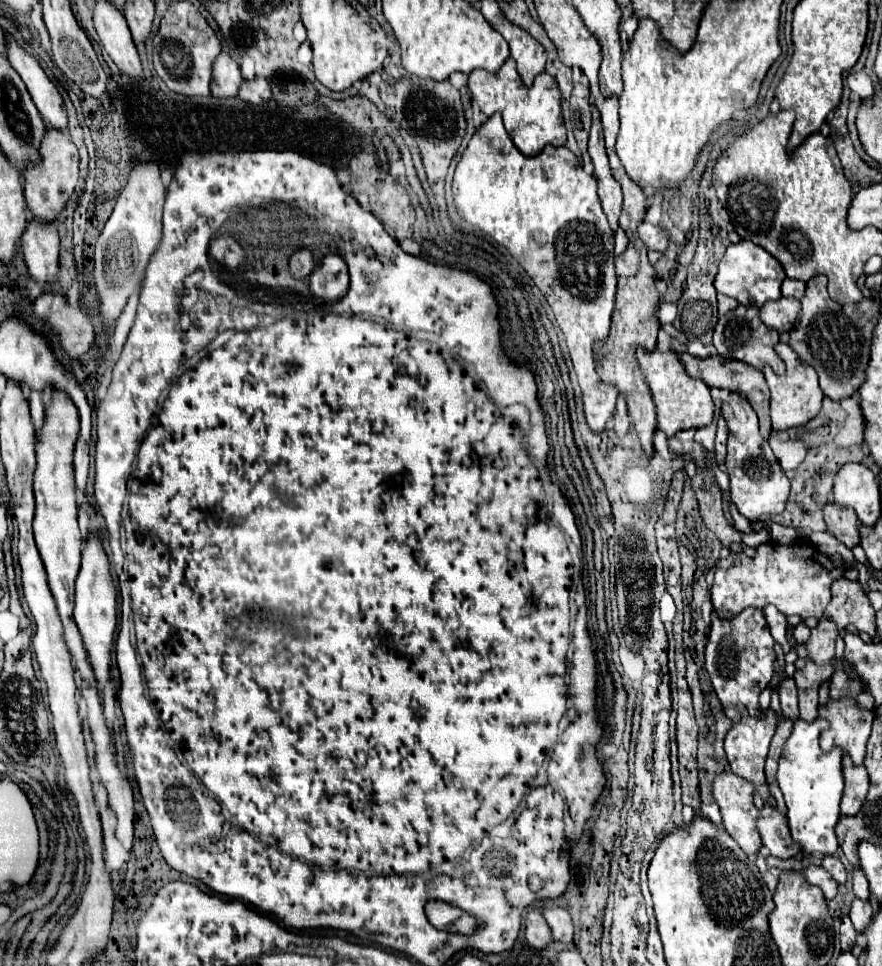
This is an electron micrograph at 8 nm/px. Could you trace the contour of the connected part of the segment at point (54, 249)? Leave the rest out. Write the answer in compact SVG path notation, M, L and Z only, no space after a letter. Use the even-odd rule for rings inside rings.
M29 215L21 249L29 273L39 283L53 283L59 275L59 235L55 225L41 225Z

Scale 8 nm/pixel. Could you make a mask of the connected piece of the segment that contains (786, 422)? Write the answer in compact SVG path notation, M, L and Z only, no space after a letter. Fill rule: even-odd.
M777 343L775 353L785 361L785 375L775 375L771 369L763 369L763 375L767 379L767 385L771 389L771 421L775 431L783 431L789 427L799 427L817 417L823 401L823 391L817 383L817 373L811 369L811 365L799 361L797 353L787 343Z

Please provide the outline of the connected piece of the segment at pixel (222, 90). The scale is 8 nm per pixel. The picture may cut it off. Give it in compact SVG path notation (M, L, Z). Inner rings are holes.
M219 53L213 63L213 81L211 81L211 95L215 97L235 97L239 91L243 77L239 65L227 55Z

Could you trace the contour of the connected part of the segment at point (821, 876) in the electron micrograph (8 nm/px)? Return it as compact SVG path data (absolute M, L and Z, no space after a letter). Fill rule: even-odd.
M809 865L807 871L805 871L805 879L811 883L811 885L817 885L823 889L825 893L825 899L833 899L837 895L837 887L839 883L831 877L829 871L825 871L823 867L817 867L817 865Z

